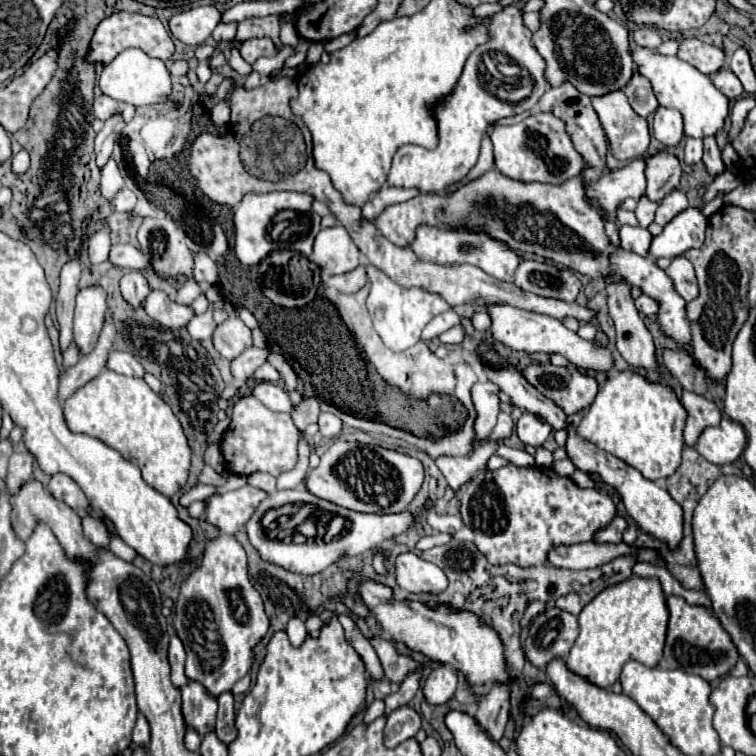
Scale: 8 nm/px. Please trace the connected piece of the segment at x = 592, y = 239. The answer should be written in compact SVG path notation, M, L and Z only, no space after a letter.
M493 169L483 177L463 185L455 193L429 193L405 203L391 205L375 221L377 229L399 247L407 247L419 223L437 227L467 225L487 231L491 237L505 241L515 251L535 253L539 257L551 259L589 279L619 277L627 285L639 287L641 293L653 297L659 303L657 323L665 337L673 339L677 345L691 345L691 329L685 313L687 301L673 289L673 281L663 269L657 267L651 257L641 257L637 253L633 253L633 257L617 257L619 249L609 241L601 215L585 201L581 177L573 177L561 185L543 185L513 181Z

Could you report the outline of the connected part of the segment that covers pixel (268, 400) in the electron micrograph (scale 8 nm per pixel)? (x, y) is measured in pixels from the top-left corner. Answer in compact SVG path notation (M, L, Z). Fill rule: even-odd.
M267 381L265 383L259 383L253 389L253 397L257 397L271 411L285 411L285 413L291 413L293 411L293 405L289 401L289 395L287 395L287 391L281 385L267 383Z

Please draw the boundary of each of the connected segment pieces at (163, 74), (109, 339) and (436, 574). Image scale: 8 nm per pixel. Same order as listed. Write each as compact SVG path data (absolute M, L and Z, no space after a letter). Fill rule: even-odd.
M125 49L109 65L103 67L103 73L99 77L99 87L105 95L109 95L121 103L131 103L135 107L143 107L143 105L165 103L169 99L171 75L161 59L153 59L153 57L145 55L141 49Z
M107 315L95 349L91 353L83 355L73 367L65 369L65 373L61 377L61 385L59 385L61 401L65 401L73 391L77 391L81 385L91 381L93 377L97 377L105 369L105 361L107 361L111 347L113 347L113 337L115 337L115 325L113 325L111 317Z
M403 553L397 557L395 579L397 579L397 585L407 593L439 595L449 585L445 573L437 565L417 557L415 553Z

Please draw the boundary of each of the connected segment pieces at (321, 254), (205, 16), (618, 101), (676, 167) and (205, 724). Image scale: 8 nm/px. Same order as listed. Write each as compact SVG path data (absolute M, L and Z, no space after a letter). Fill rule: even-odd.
M337 223L317 233L311 261L317 263L329 275L347 273L359 265L359 249L349 237L347 229Z
M207 5L173 15L169 19L169 29L179 41L187 45L201 45L211 37L219 21L221 21L221 13L217 11L217 7Z
M613 91L605 97L593 97L591 103L605 129L609 153L617 161L637 159L647 153L651 141L647 121L631 109L623 91Z
M655 151L651 155L643 155L645 161L645 177L647 177L647 197L651 201L661 201L667 193L679 187L681 179L681 163L671 151Z
M191 681L180 689L183 695L183 717L185 723L197 729L199 735L213 731L213 721L217 713L217 699L197 681Z

